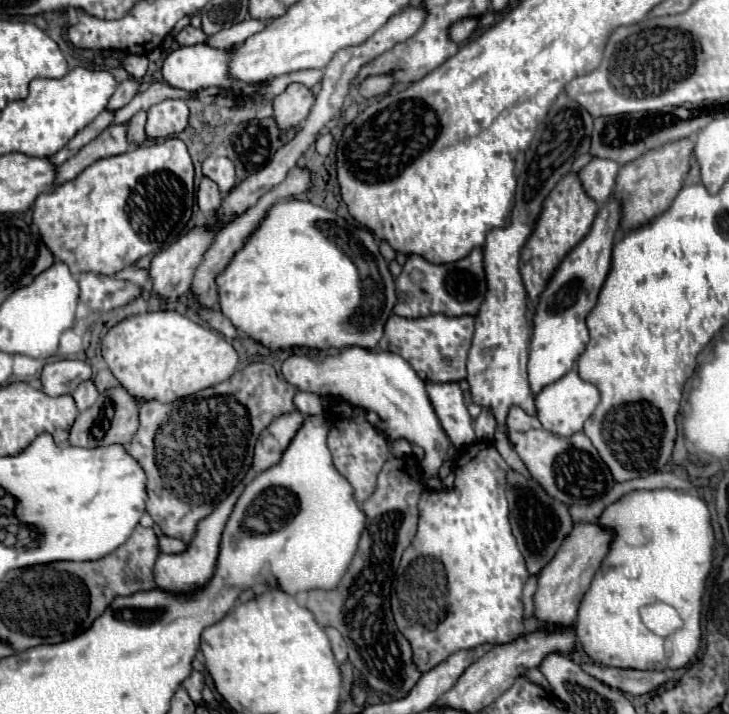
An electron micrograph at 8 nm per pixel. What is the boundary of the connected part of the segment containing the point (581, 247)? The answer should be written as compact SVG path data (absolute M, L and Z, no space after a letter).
M610 198L596 214L596 220L586 234L586 238L562 260L554 276L550 278L546 290L540 296L534 316L534 332L530 344L527 364L528 381L532 394L536 396L544 386L562 378L574 364L574 360L584 352L588 342L586 316L596 306L600 288L610 272L612 262L612 242L620 228L622 202Z

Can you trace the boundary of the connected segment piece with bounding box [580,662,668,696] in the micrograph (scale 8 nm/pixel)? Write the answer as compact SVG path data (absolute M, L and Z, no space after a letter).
M580 664L586 674L594 676L596 680L604 682L610 688L622 690L626 694L646 694L656 690L660 684L668 680L666 672L654 670L654 672L642 672L642 670L632 670L632 668L610 668L610 666L600 666L600 664Z

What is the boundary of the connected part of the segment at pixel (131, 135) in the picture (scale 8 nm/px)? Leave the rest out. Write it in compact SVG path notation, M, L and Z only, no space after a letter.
M136 112L130 120L128 120L128 132L126 132L126 138L134 144L142 144L146 140L146 134L144 134L144 124L146 124L146 112Z

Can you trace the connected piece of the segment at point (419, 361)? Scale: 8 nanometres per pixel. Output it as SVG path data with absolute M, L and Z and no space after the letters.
M442 314L428 318L400 318L390 316L384 326L384 336L380 340L380 350L400 354L414 372L426 382L460 382L466 378L466 356L474 336L474 318L460 316L448 318Z

